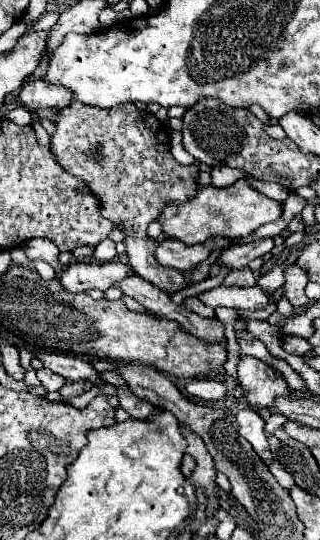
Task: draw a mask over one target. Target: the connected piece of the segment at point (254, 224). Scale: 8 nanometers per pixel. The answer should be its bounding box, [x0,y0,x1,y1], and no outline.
[159,181,283,245]

